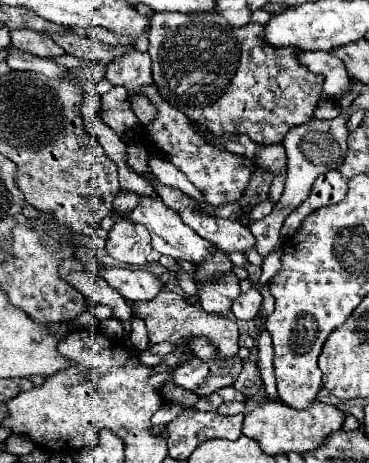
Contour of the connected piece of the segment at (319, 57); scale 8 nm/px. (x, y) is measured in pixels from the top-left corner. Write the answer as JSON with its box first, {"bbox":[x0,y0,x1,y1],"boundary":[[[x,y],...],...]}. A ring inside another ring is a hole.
{"bbox":[300,51,350,97],"boundary":[[[310,51],[310,53],[300,53],[300,61],[314,73],[322,73],[326,77],[324,81],[324,93],[328,97],[342,97],[342,93],[350,85],[350,75],[346,71],[346,65],[334,57],[332,53],[326,51]]]}

